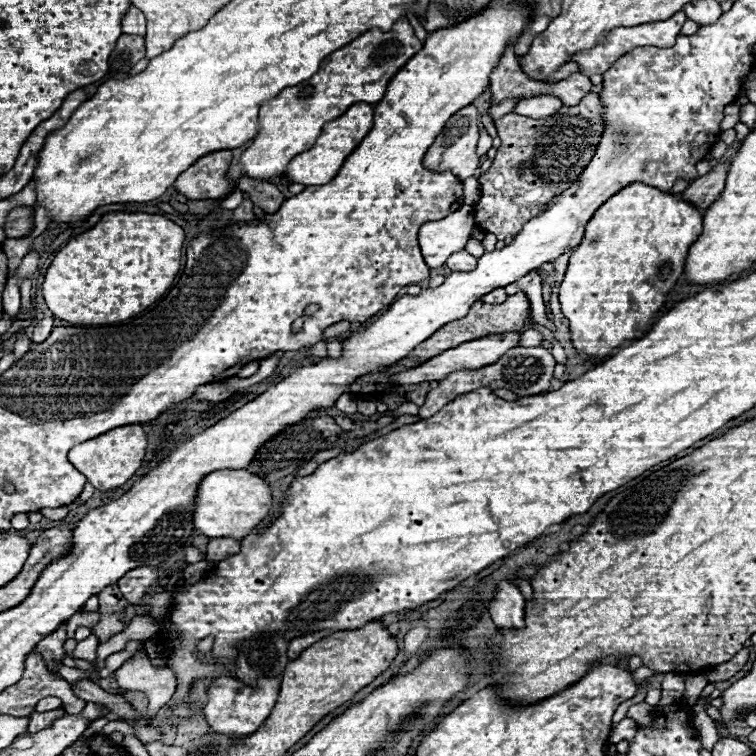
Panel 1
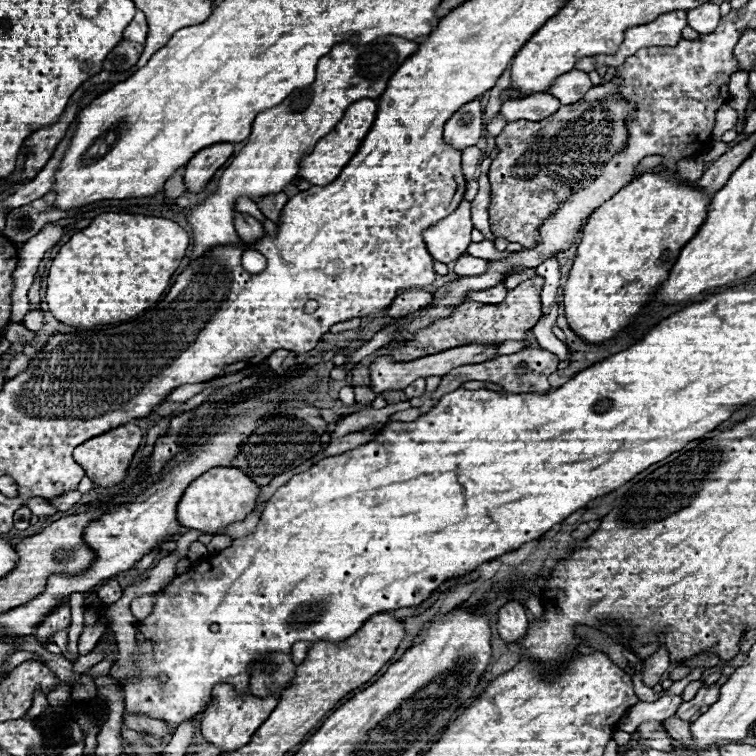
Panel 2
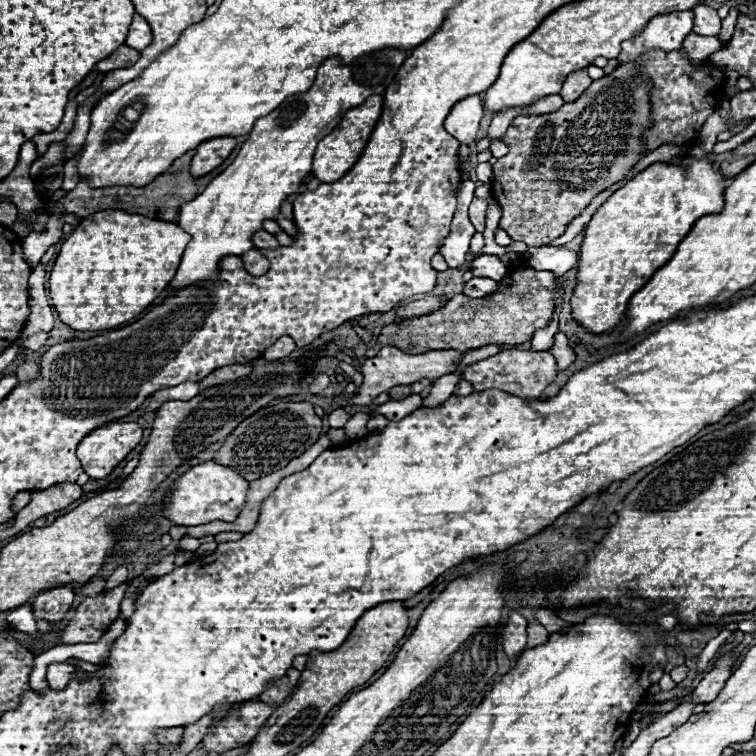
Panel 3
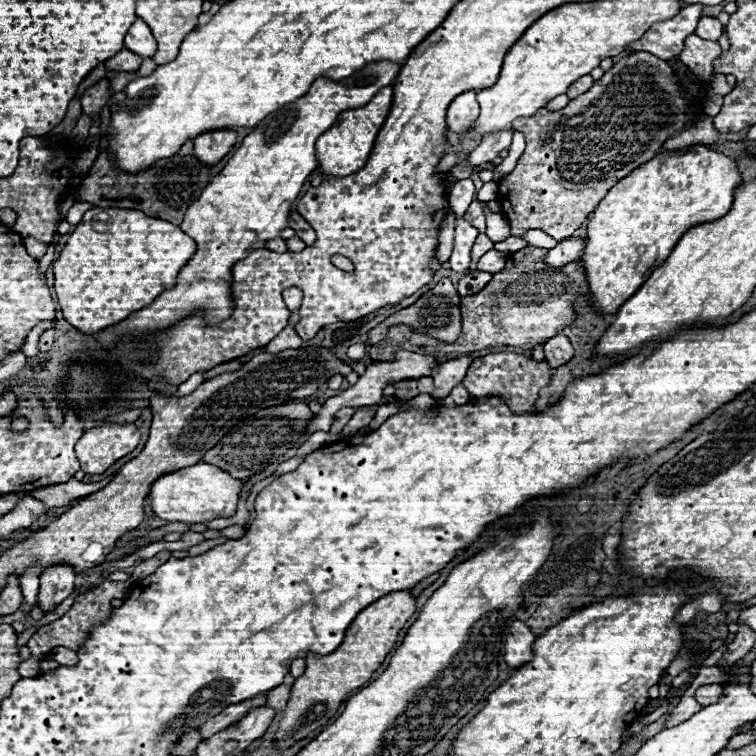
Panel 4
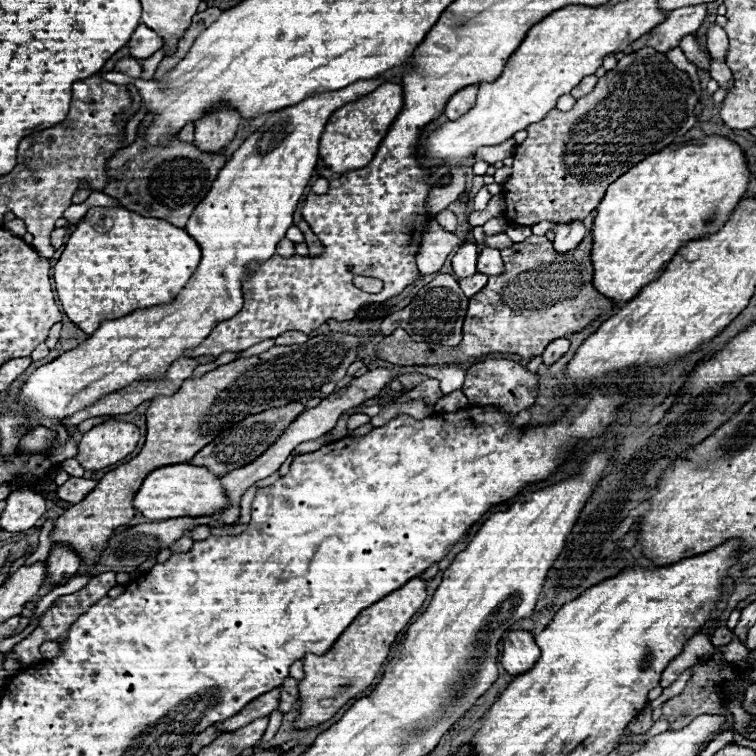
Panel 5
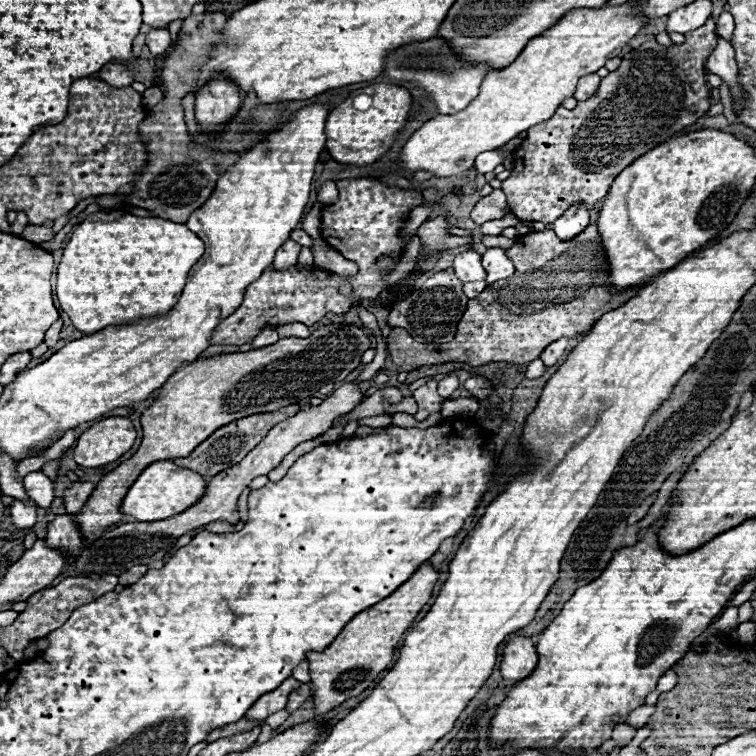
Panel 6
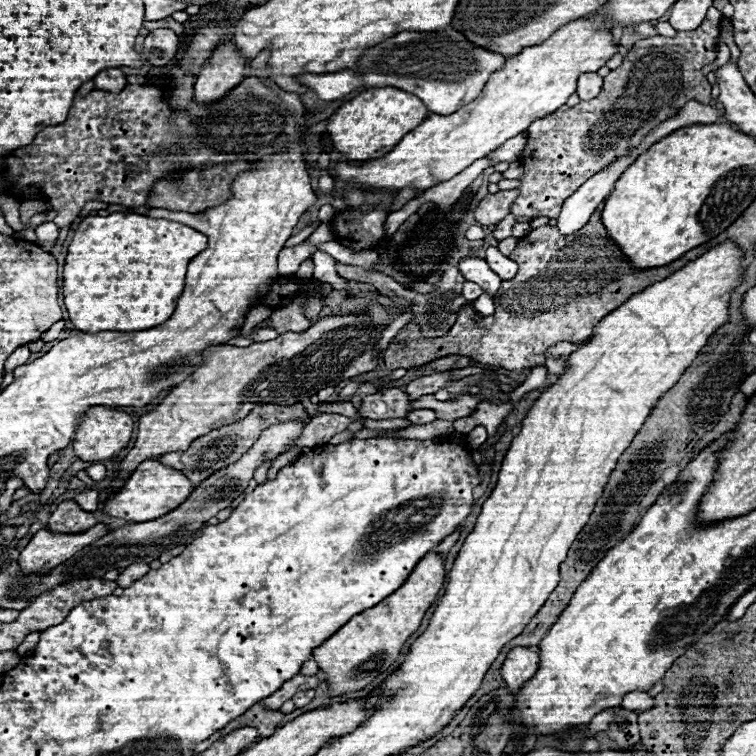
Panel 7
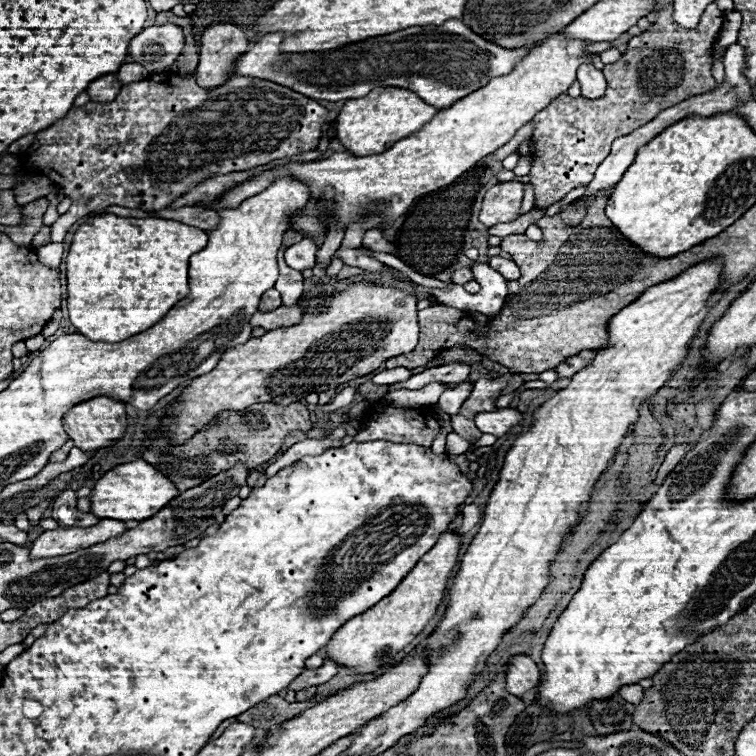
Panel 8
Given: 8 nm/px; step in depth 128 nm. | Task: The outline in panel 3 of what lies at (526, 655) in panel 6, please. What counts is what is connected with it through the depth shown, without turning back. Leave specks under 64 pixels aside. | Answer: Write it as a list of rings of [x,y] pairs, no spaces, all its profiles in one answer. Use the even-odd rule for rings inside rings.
[[[518,612],[510,614],[510,618],[508,618],[506,626],[504,626],[504,634],[502,634],[502,638],[504,638],[504,642],[502,642],[504,644],[504,652],[510,658],[516,658],[516,656],[520,656],[524,652],[526,640],[528,640],[526,626],[528,626],[528,622],[526,622],[524,616],[520,616]]]

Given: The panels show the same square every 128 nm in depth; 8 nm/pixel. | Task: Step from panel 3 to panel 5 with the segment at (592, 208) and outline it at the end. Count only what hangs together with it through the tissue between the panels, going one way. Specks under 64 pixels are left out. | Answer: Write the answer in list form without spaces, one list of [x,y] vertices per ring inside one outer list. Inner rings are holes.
[[[510,226],[510,228],[506,230],[506,234],[510,236],[510,240],[520,242],[520,240],[526,240],[526,238],[532,234],[532,230],[530,230],[528,226]]]

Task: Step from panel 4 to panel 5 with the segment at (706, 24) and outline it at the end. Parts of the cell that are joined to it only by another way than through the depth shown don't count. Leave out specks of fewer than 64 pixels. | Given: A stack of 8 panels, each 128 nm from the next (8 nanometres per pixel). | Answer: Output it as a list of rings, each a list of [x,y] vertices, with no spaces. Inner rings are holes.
[[[710,26],[706,32],[706,44],[708,44],[708,52],[712,60],[726,60],[728,54],[728,36],[724,32],[724,28],[720,26]]]

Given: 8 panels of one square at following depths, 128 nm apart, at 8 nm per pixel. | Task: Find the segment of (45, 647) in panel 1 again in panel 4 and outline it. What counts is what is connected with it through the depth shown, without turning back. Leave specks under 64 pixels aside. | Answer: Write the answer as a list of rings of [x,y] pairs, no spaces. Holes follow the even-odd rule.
[[[54,564],[48,566],[40,576],[40,594],[38,594],[38,606],[44,612],[52,612],[56,604],[60,604],[64,598],[68,598],[74,590],[76,572],[68,564]]]

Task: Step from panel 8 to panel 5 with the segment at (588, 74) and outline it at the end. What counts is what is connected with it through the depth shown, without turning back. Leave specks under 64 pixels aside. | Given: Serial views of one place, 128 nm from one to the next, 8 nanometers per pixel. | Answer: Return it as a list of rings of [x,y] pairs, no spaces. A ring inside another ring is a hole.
[[[592,74],[590,78],[582,78],[582,82],[570,92],[574,98],[582,98],[582,96],[586,96],[586,94],[590,94],[592,90],[594,90],[594,86],[596,86],[596,82],[598,82],[598,78]]]

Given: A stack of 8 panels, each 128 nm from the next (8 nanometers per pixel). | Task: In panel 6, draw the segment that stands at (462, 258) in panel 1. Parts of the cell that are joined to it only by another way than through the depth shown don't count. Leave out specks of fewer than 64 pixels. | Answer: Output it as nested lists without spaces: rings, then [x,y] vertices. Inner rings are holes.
[[[488,248],[482,254],[482,264],[488,272],[488,284],[492,284],[496,280],[502,280],[502,278],[510,278],[514,274],[514,264],[504,254],[502,248]]]

